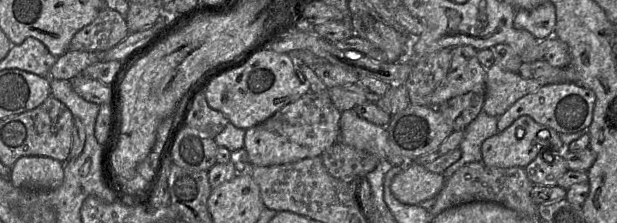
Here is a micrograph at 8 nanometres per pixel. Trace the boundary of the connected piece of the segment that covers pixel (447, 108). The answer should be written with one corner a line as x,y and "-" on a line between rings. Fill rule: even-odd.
476,87
472,91
451,98
438,109
452,126
453,131
464,130
482,111
485,100
485,87

